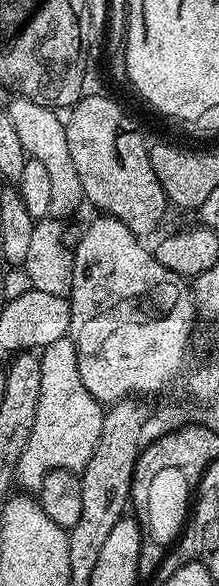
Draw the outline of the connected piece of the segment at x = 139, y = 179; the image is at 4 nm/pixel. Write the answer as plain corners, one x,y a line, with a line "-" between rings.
95,94
81,96
79,102
72,105
66,116
65,132
71,161
74,162
79,181
82,182
84,200
100,208
96,210
103,215
113,216
118,222
122,222
135,236
148,238
163,222
164,211
169,211
170,205
167,194
162,190
162,182
158,182
158,174
154,174
154,166
150,166
150,144
149,141
144,141
139,126
110,97

